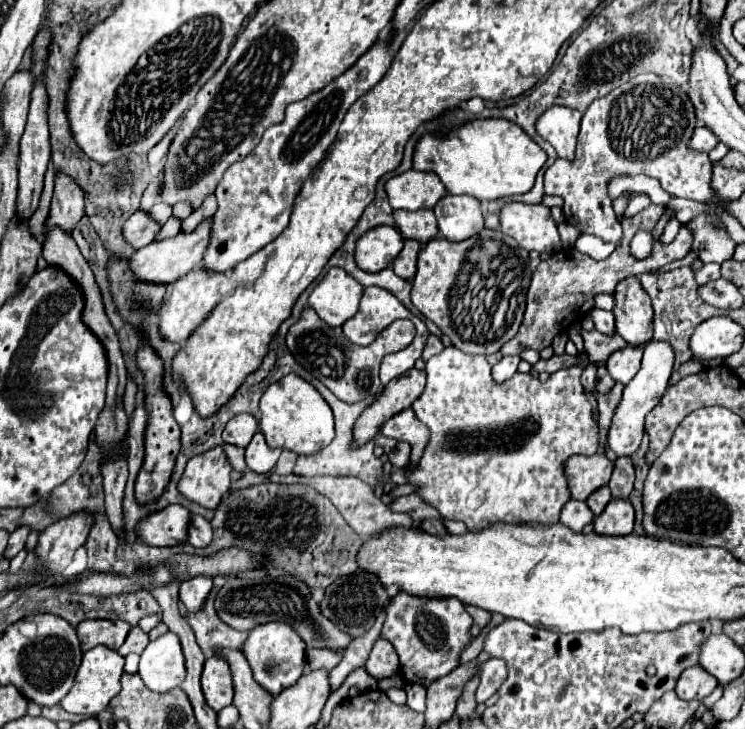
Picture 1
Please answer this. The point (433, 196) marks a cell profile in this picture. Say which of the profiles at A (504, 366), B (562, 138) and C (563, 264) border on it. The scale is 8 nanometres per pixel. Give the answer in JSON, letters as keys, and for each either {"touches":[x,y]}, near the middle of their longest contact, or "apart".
{"A":"apart","B":"apart","C":"apart"}

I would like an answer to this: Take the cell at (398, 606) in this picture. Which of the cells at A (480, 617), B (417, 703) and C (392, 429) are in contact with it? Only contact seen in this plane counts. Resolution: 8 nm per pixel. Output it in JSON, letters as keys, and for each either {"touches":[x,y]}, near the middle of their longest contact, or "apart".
{"A":{"touches":[472,620]},"B":{"touches":[417,682]},"C":"apart"}

